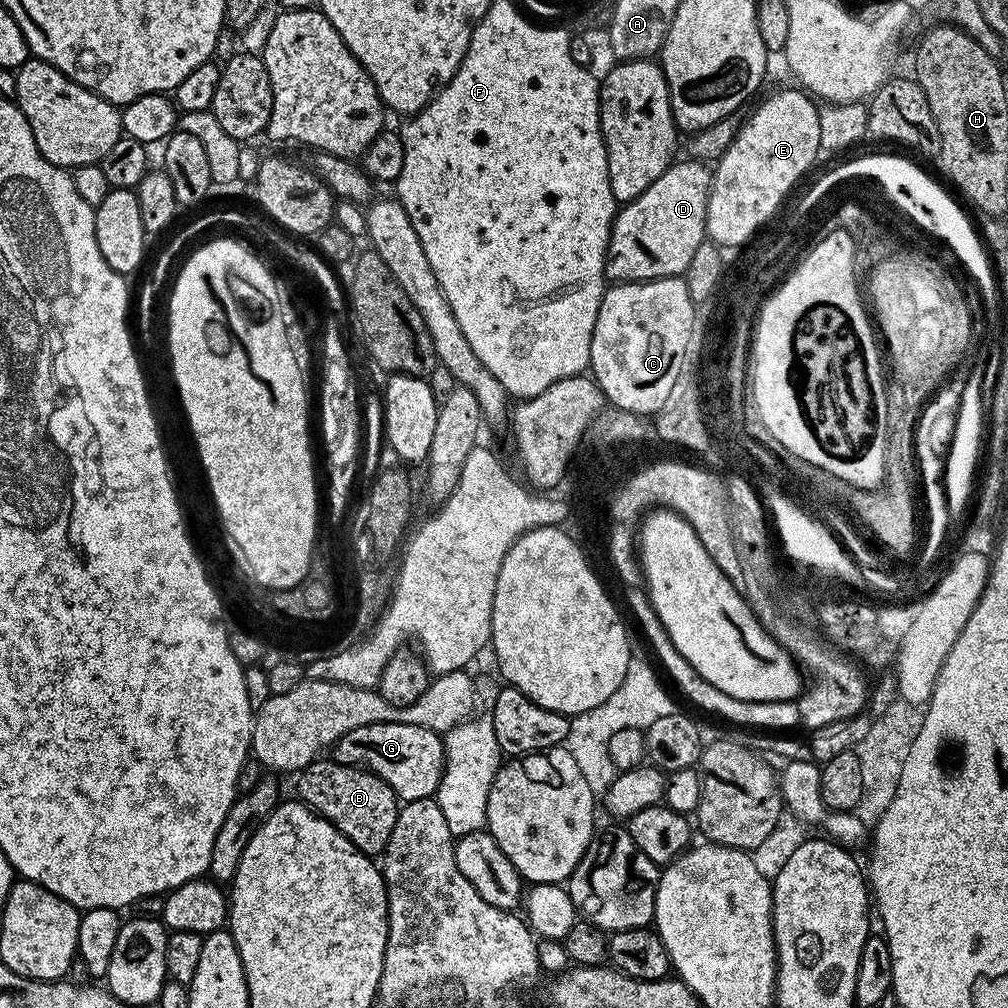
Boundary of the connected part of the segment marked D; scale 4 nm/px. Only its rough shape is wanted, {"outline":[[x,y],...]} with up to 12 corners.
{"outline":[[677,159],[612,222],[612,282],[683,276],[713,169]]}

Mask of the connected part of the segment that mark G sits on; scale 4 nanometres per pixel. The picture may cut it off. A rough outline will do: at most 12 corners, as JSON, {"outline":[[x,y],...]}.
{"outline":[[398,722],[358,726],[332,745],[400,802],[435,797],[441,733]]}

